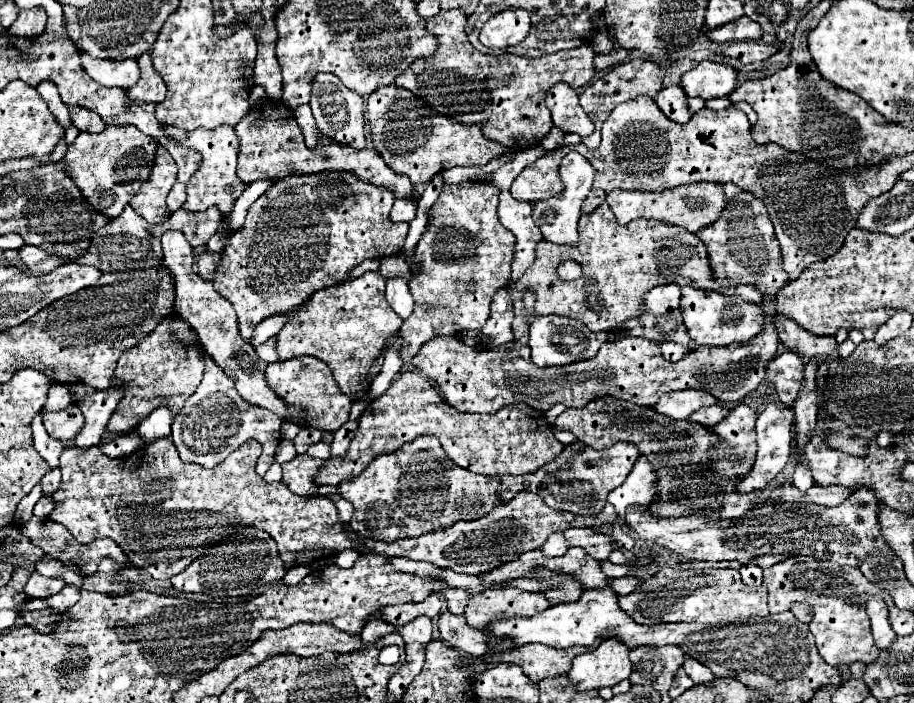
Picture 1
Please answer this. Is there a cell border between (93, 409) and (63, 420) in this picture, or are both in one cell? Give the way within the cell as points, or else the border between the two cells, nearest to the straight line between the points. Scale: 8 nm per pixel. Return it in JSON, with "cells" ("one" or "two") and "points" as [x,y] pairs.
{"cells":"two","points":[[73,404],[80,408],[85,417],[84,426],[80,432],[77,432],[73,446]]}

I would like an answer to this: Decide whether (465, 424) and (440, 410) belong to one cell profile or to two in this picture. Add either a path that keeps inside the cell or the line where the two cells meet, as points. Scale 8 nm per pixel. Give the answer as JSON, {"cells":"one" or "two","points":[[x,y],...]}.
{"cells":"one","points":[[450,420]]}

